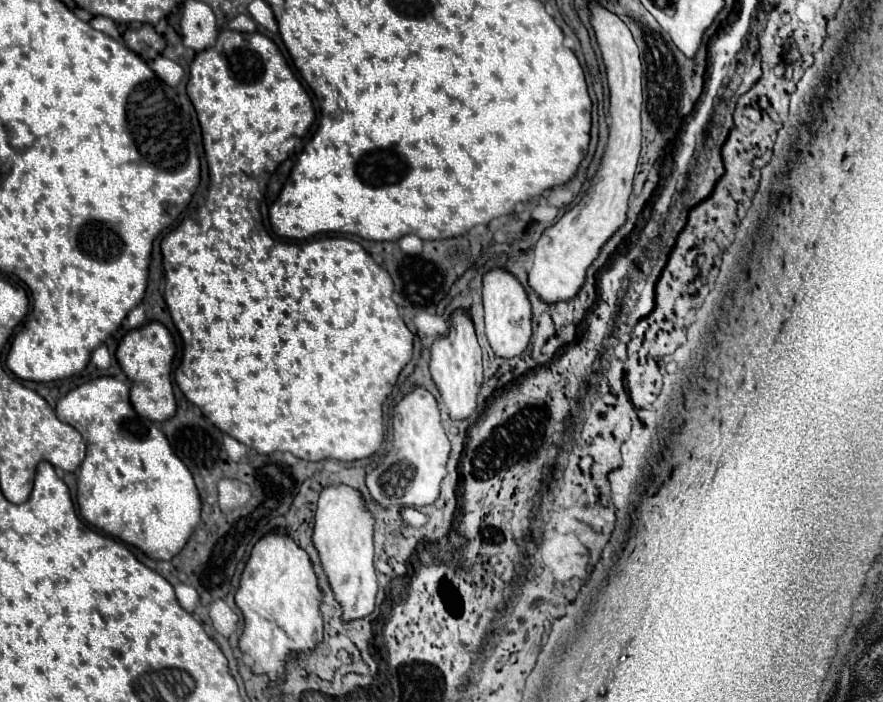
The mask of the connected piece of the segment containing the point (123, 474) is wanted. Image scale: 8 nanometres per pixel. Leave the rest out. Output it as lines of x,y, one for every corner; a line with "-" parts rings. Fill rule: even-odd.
98,377
64,395
56,405
56,415
60,421
72,425
86,441
86,459
76,472
77,502
83,520
107,535
142,549
152,559
172,559
200,523
202,503
190,469
174,455
166,435
156,423
140,417
132,409
130,387
114,377

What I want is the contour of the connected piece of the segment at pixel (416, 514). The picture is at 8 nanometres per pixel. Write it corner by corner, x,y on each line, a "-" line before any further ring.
410,507
402,509
402,519
404,519
404,523
406,523
406,525
410,525
410,527
420,527
420,525
424,525
424,523
428,521
428,519
426,519
426,515
422,515
420,511
410,509

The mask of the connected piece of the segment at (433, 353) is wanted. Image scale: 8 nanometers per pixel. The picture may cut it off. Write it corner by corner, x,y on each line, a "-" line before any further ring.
458,309
450,317
450,333
432,343
430,349
430,375
438,387
450,419
462,421
476,409
476,395
482,385
482,351
476,341
472,321
466,311

